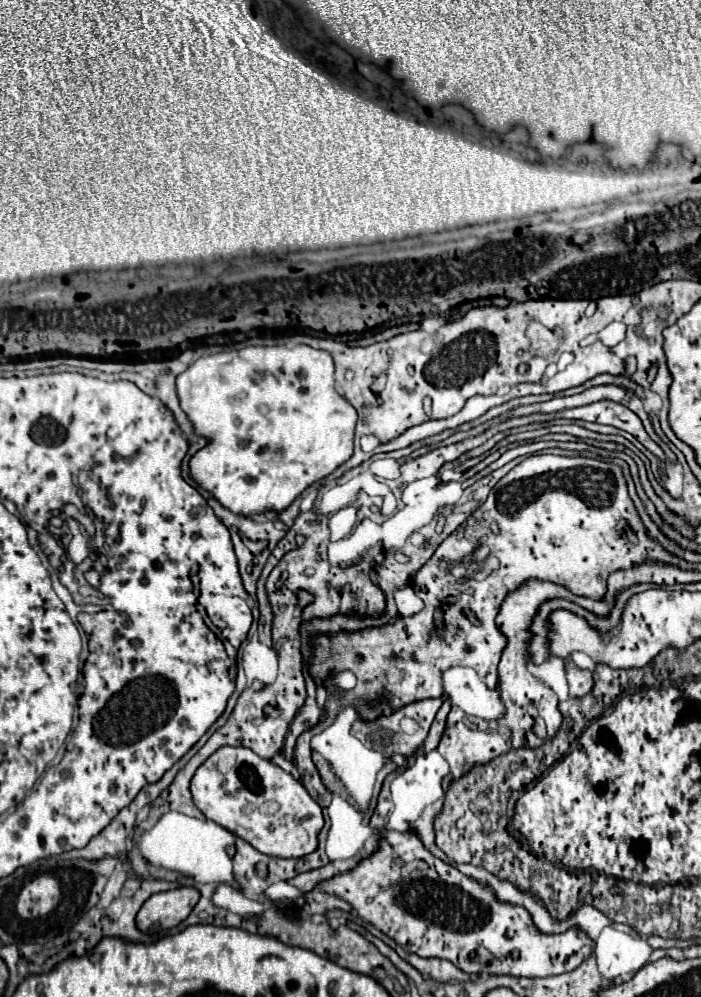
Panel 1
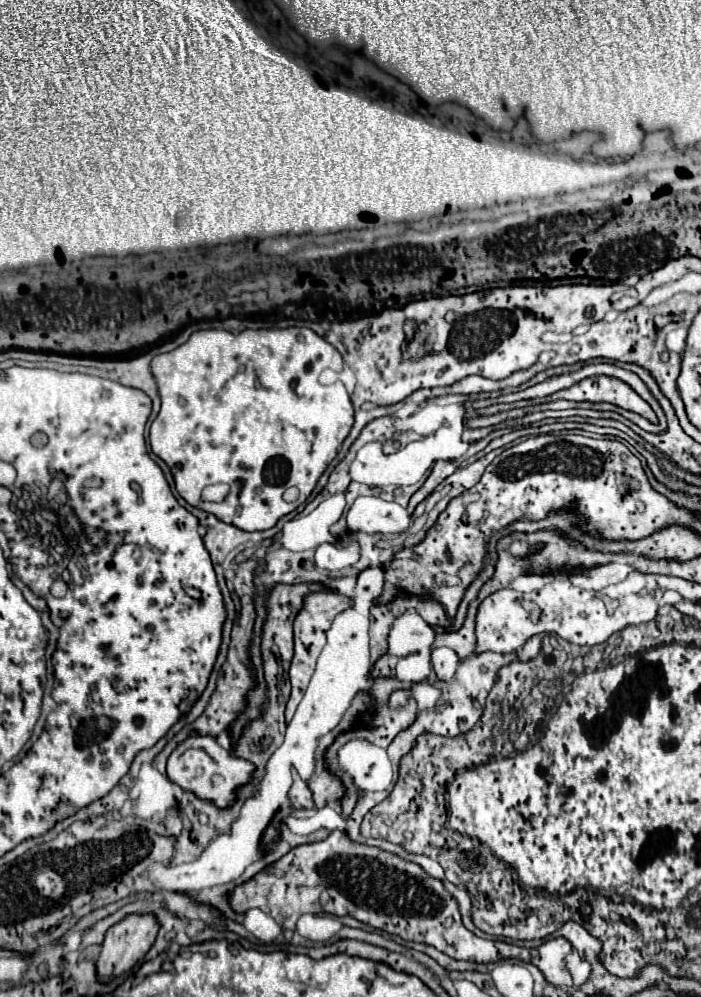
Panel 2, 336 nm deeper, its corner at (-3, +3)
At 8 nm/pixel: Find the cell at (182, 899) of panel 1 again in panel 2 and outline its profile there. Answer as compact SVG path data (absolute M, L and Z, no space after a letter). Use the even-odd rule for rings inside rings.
M131 913L127 915L125 919L121 919L119 923L115 923L107 935L105 935L105 941L101 945L101 955L97 959L97 973L99 973L99 979L101 981L109 981L111 977L117 977L125 971L129 971L135 963L139 963L145 953L151 949L151 945L155 943L155 937L157 937L157 931L159 931L159 921L153 913Z

